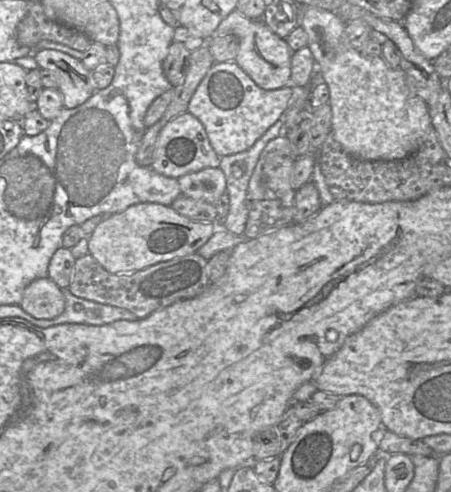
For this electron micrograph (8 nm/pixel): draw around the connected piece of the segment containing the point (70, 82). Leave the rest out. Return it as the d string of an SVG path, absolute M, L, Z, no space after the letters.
M48 49L34 51L32 56L38 68L49 70L55 75L57 89L63 96L64 108L76 108L96 92L92 72L80 60Z

